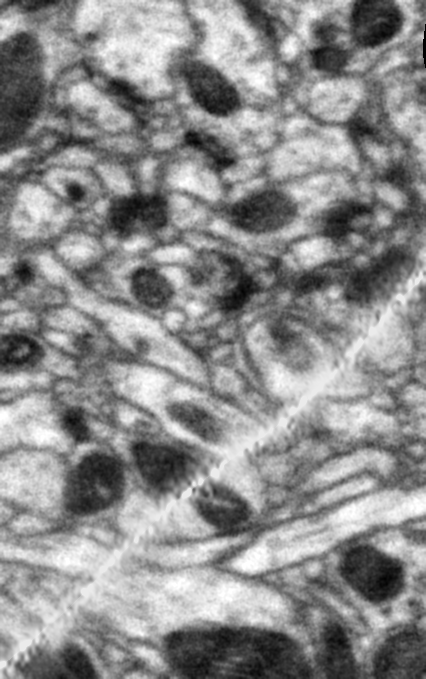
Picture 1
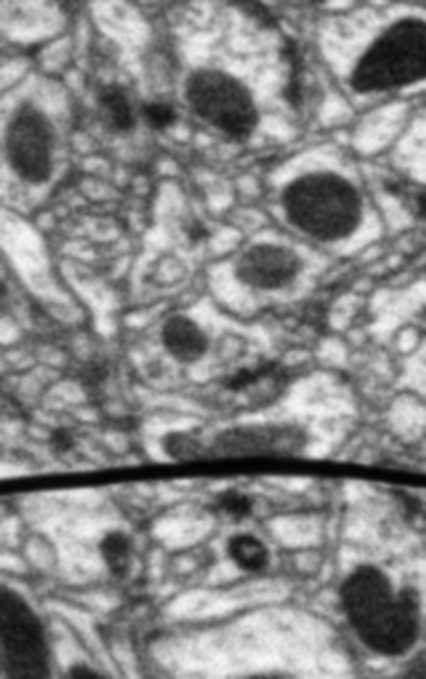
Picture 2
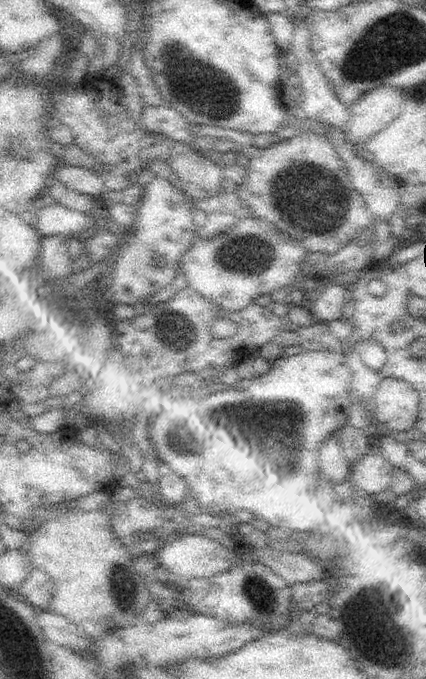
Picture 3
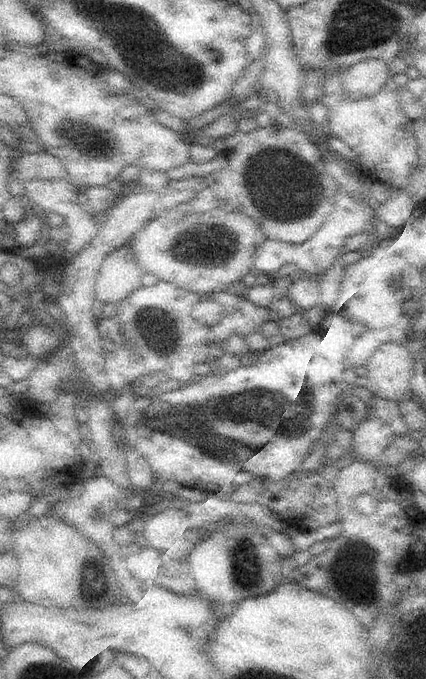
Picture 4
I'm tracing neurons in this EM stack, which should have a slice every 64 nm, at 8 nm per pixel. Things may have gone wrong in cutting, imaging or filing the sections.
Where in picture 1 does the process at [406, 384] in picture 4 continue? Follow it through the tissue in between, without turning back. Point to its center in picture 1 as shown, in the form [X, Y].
[392, 340]

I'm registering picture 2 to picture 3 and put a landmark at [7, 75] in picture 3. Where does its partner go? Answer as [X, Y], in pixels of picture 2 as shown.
[21, 80]

